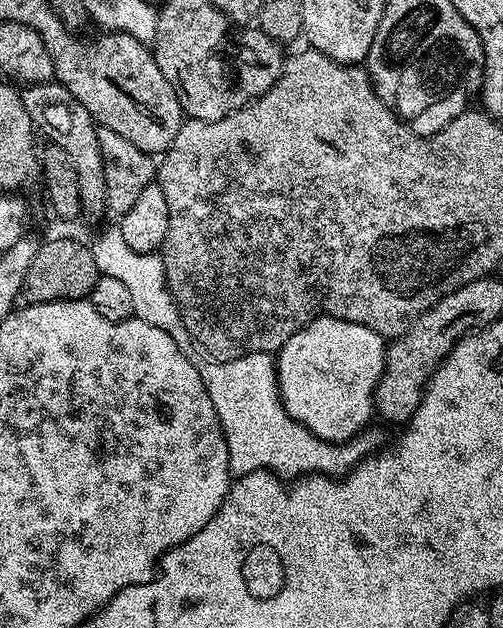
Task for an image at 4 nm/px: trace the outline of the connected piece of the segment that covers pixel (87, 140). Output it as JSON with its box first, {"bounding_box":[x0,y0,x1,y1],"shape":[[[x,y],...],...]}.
{"bounding_box":[21,80,107,217],"shape":[[[57,80],[39,81],[36,85],[26,85],[21,90],[22,102],[28,111],[35,130],[48,139],[49,144],[60,147],[66,152],[72,167],[76,167],[76,179],[80,182],[82,213],[98,217],[107,212],[106,188],[104,187],[104,159],[100,155],[99,126],[93,115],[68,91],[68,87],[58,84]]]}

